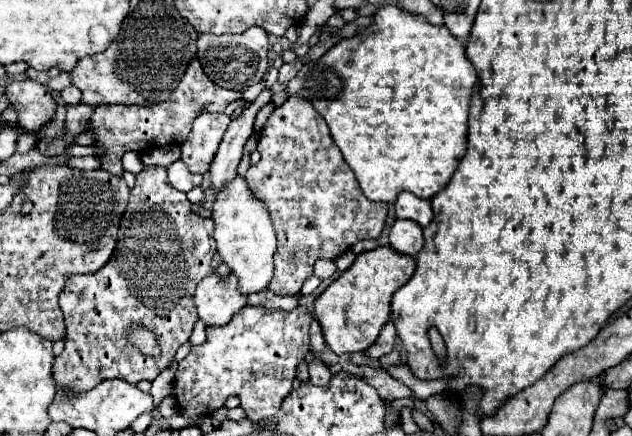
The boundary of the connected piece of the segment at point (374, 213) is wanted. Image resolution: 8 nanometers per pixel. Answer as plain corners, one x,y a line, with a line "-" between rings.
289,97
283,105
273,109
259,135
257,151
261,153
261,161
249,167
245,181
253,195
265,203
277,233
275,275
269,289
281,297
297,295
303,281
313,275
313,265
317,259
337,259
357,241
379,237
387,219
387,203
373,203
363,197
351,167
347,167
341,151
329,135
325,119
301,97

